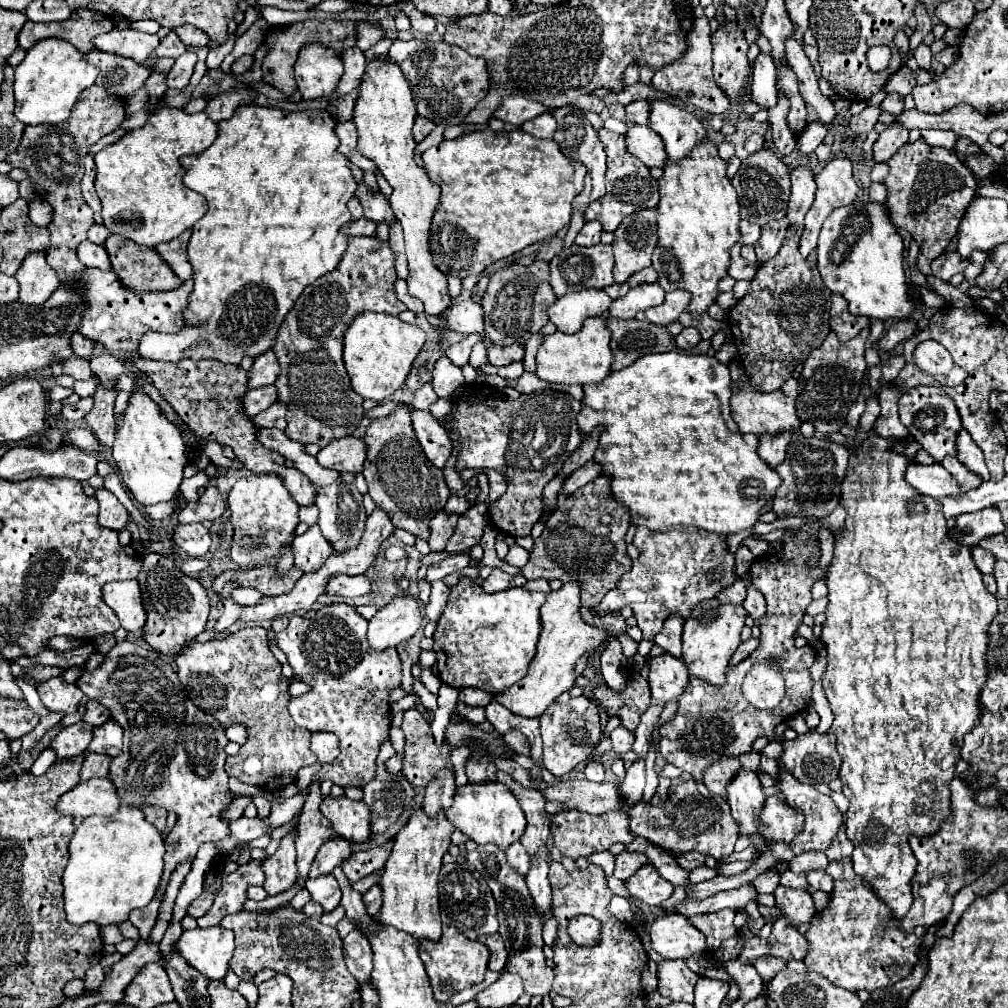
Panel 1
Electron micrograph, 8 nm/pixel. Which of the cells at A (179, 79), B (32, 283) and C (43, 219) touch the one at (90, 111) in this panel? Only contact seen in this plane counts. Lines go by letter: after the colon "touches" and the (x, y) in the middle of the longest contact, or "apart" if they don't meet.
A: apart
B: touches (52, 268)
C: touches (50, 206)

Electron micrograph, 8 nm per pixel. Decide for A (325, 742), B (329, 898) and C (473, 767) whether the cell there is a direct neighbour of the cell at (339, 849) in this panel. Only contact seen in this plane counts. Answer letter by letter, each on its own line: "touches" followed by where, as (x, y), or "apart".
A: apart
B: touches (319, 876)
C: apart

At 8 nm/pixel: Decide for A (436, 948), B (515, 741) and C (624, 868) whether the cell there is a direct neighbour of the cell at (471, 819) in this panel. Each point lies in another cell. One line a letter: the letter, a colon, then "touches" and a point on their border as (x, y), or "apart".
A: apart
B: apart
C: apart

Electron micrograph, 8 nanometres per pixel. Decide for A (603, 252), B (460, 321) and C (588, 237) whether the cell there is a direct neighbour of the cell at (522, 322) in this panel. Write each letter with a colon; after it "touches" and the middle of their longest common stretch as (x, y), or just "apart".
A: touches (550, 283)
B: touches (483, 319)
C: apart

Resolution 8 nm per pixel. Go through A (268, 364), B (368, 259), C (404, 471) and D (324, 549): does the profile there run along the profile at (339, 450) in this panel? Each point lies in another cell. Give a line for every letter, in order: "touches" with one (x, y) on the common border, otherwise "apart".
A: apart
B: touches (336, 439)
C: touches (365, 455)
D: apart

